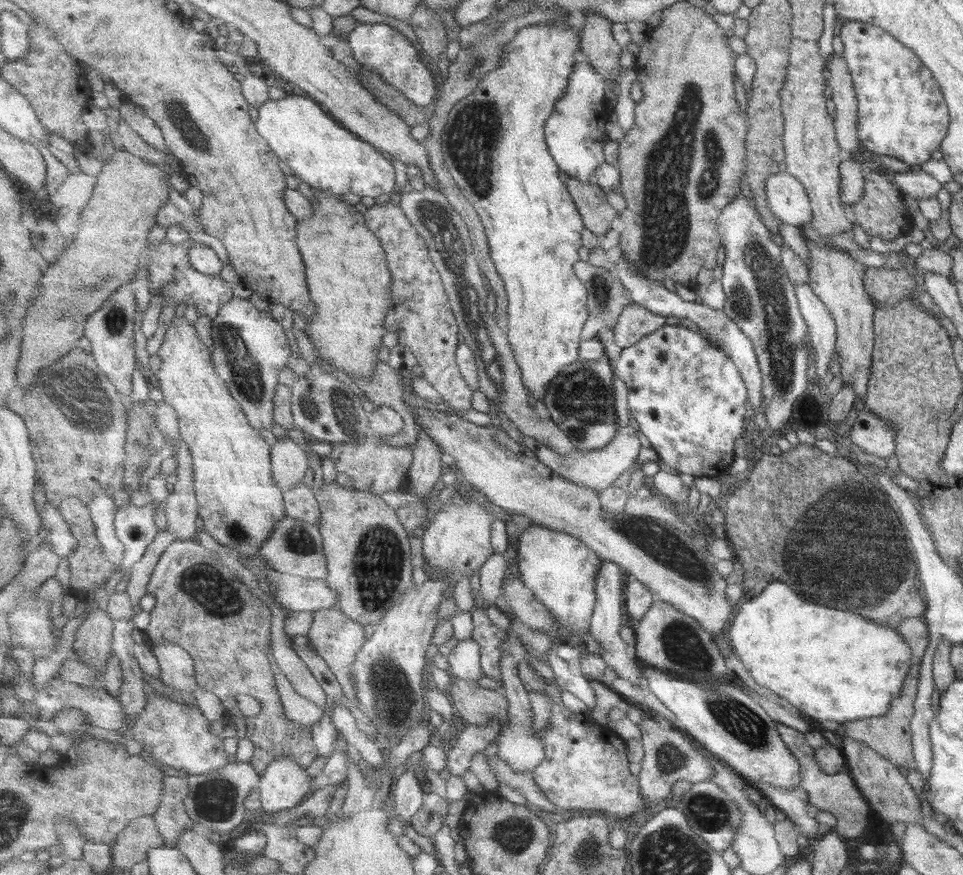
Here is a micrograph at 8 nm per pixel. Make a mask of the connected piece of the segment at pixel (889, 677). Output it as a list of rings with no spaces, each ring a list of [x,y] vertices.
[[[770,582],[762,594],[742,604],[729,636],[733,651],[759,686],[786,699],[801,714],[819,721],[843,723],[884,716],[890,710],[890,702],[902,694],[904,678],[912,666],[910,645],[897,629],[880,626],[854,612],[824,608],[802,600],[796,592],[780,582]]]

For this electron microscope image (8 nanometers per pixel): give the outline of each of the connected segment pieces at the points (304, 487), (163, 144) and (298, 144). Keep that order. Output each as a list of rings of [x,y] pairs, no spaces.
[[[310,481],[302,482],[285,492],[288,517],[306,520],[320,526],[322,510]]]
[[[123,102],[121,106],[121,114],[123,118],[130,124],[135,132],[140,133],[141,138],[154,146],[157,150],[170,153],[165,134],[161,127],[148,116],[145,109],[138,107],[132,102]]]
[[[298,91],[298,94],[294,92],[294,96],[287,96],[283,100],[268,100],[266,104],[261,106],[259,110],[259,118],[257,120],[257,130],[262,133],[262,136],[265,136],[266,140],[269,141],[272,149],[278,154],[280,160],[287,163],[292,170],[294,171],[295,176],[302,178],[305,182],[310,184],[310,186],[315,189],[322,189],[323,191],[330,192],[336,195],[348,194],[348,192],[352,192],[359,196],[372,196],[376,198],[377,196],[382,196],[382,194],[393,194],[396,188],[400,188],[399,184],[396,184],[396,166],[392,164],[392,160],[388,160],[380,150],[376,150],[372,144],[364,140],[360,140],[357,134],[351,132],[350,130],[346,130],[340,122],[336,122],[335,118],[332,118],[331,114],[326,114],[326,110],[324,110],[324,106],[318,103],[316,100],[313,100],[311,97],[305,95],[304,93]]]

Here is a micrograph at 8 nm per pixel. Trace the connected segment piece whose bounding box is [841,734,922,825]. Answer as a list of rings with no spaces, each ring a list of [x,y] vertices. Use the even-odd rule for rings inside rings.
[[[846,734],[841,736],[843,744],[841,753],[846,759],[846,767],[851,770],[851,777],[870,808],[892,825],[898,821],[903,825],[922,823],[921,797],[912,789],[903,769],[879,755],[866,743],[854,740]]]

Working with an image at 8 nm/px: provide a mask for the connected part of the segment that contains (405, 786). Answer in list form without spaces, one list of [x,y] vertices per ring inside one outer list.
[[[404,770],[395,779],[393,787],[393,807],[399,818],[412,823],[412,820],[425,803],[426,793],[414,770]]]

